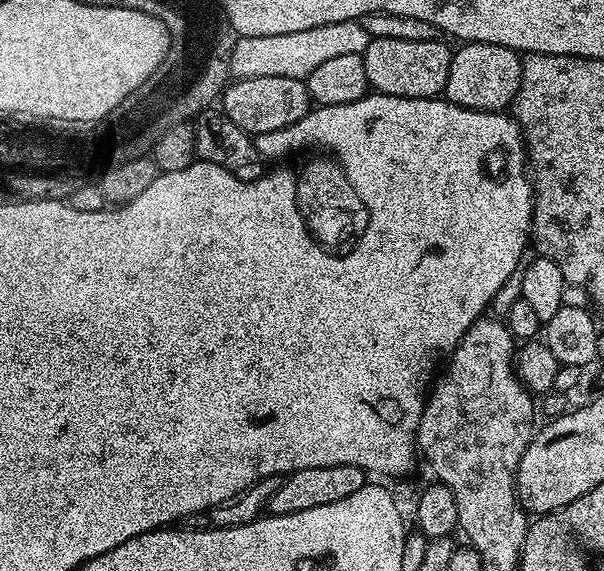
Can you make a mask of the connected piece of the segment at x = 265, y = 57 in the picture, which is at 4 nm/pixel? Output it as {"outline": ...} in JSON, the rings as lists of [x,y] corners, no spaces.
{"outline":[[[356,20],[341,21],[321,25],[313,29],[305,29],[301,33],[277,33],[277,37],[240,37],[233,49],[231,58],[231,73],[235,79],[248,79],[249,77],[293,77],[294,79],[306,80],[317,65],[331,60],[332,57],[341,57],[345,53],[357,53],[362,55],[365,48],[371,43],[371,36],[365,33],[365,29]]]}

